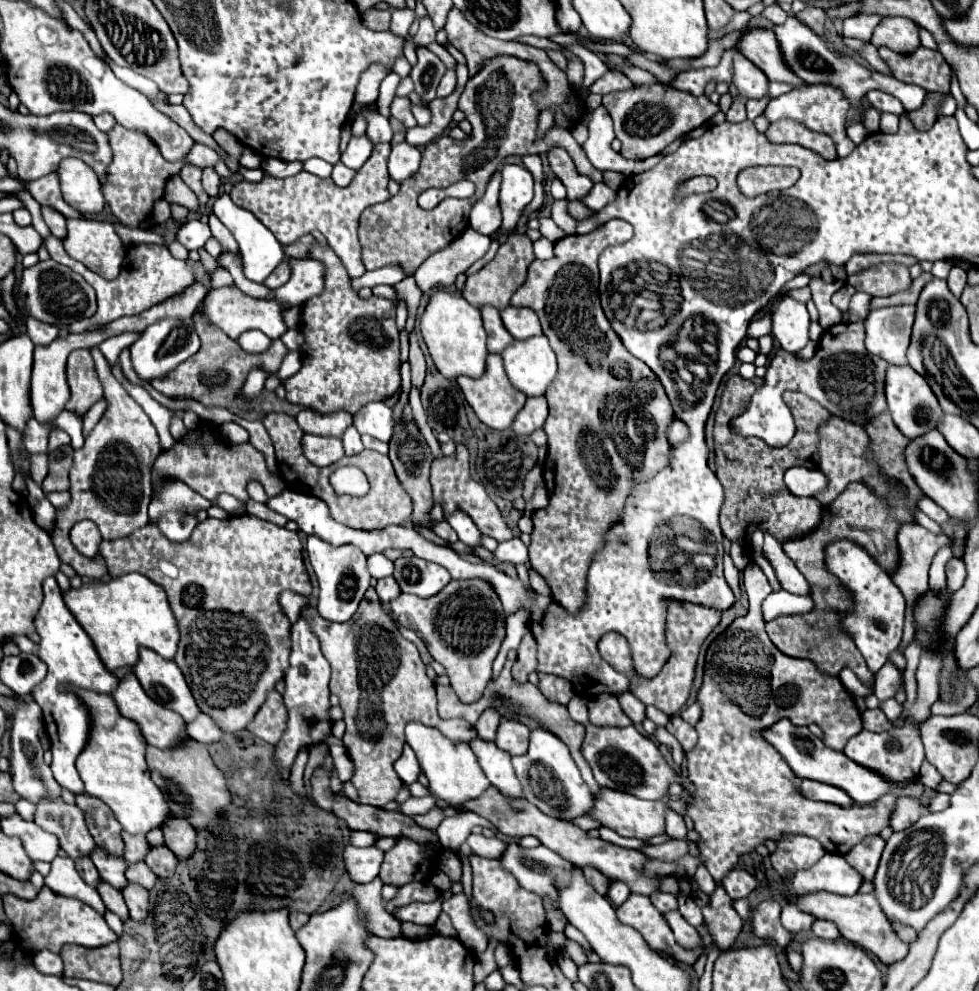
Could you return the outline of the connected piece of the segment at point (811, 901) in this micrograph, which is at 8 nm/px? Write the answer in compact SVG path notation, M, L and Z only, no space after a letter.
M806 895L806 899L796 899L794 901L796 907L802 907L802 911L810 911L812 915L816 915L818 919L828 919L828 921L836 921L840 933L844 939L852 941L854 945L874 953L886 967L890 963L902 961L908 955L908 943L900 941L900 937L896 935L896 931L890 927L878 899L874 895L852 895L852 897L840 897L840 895Z

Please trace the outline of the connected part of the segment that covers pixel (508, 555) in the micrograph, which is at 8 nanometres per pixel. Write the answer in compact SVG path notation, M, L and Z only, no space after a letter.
M510 539L506 543L500 543L492 551L492 559L486 559L488 565L498 563L528 563L528 547L520 539Z

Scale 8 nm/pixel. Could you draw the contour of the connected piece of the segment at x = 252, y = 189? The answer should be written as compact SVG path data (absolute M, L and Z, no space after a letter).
M378 143L374 147L370 159L356 171L352 183L344 189L334 185L332 179L320 179L312 173L300 171L298 175L286 177L286 179L274 179L274 177L266 175L260 183L240 181L232 187L230 199L234 201L234 205L244 207L246 211L254 213L256 219L262 221L262 225L266 229L270 229L282 245L288 245L288 243L296 241L298 237L318 229L326 237L328 245L342 259L348 275L352 279L356 279L356 277L364 275L364 271L366 271L360 261L358 219L366 207L384 203L390 199L390 193L386 187L390 181L390 175L386 169L388 155L390 155L390 143Z

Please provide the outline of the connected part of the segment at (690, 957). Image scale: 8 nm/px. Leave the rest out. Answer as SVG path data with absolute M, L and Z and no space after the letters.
M632 893L630 899L618 907L618 919L624 925L630 925L636 929L652 951L666 953L676 961L682 961L686 965L694 965L696 959L704 953L704 949L682 949L664 919L664 915L652 905L650 897Z

